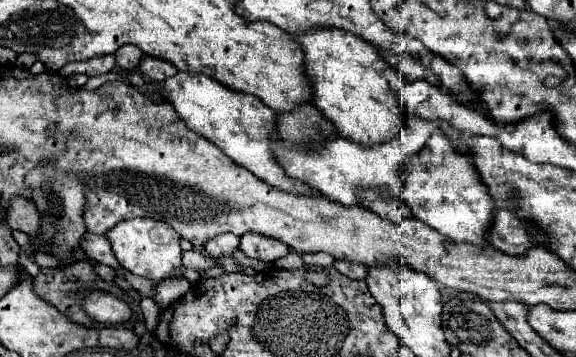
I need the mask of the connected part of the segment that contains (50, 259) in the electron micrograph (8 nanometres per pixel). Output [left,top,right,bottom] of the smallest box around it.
[32,251,60,268]

